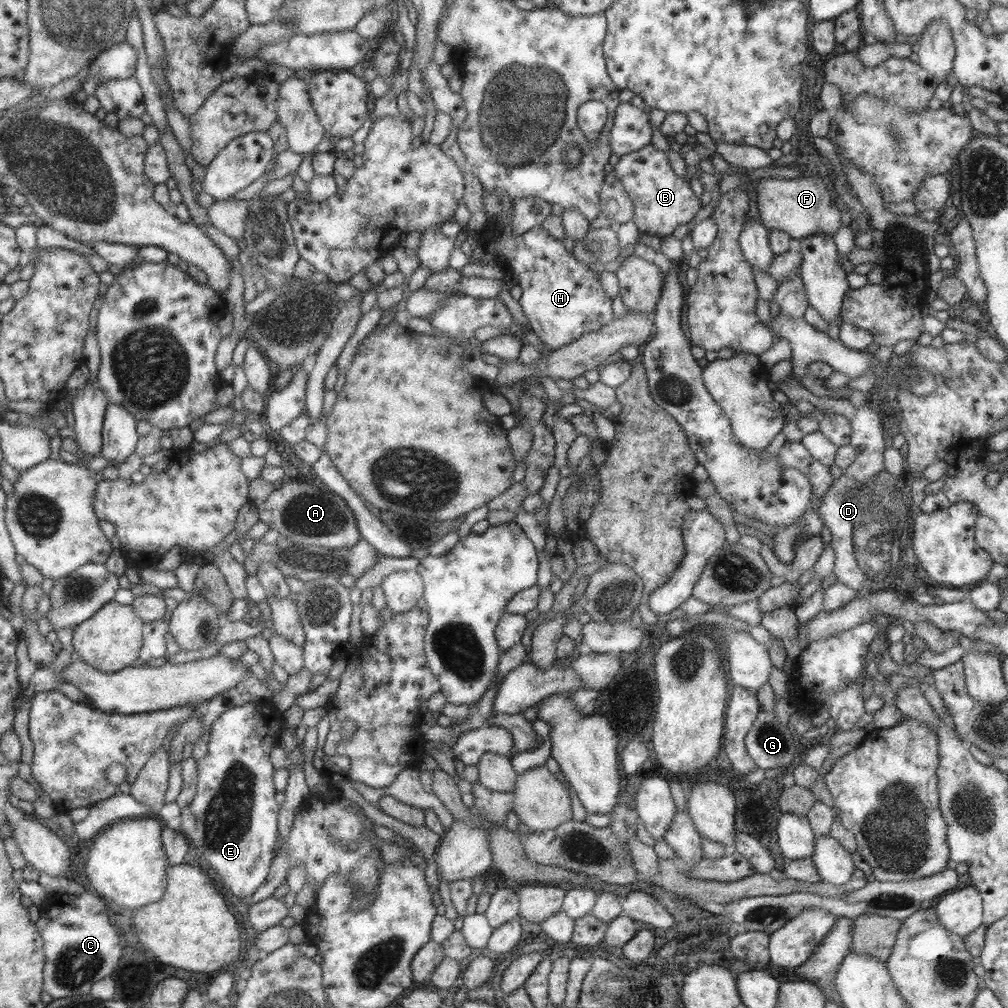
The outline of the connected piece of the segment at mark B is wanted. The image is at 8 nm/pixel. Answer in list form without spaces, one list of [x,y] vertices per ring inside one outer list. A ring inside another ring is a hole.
[[[651,144],[635,152],[622,154],[614,167],[610,168],[623,185],[633,204],[632,221],[640,234],[669,236],[675,226],[687,223],[702,208],[686,181],[673,173],[667,155]]]

